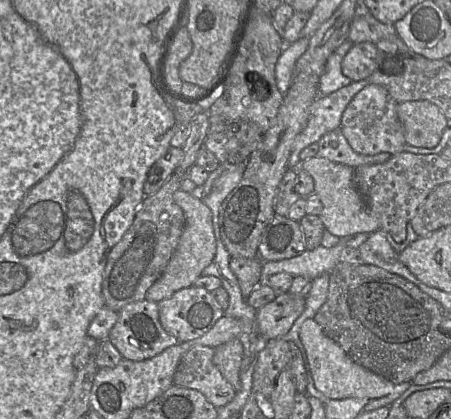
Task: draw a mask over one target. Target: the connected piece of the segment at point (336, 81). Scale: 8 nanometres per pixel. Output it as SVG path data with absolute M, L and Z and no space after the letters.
M347 39L329 56L324 72L319 79L320 95L329 95L352 82L350 78L342 73L341 63L353 44L354 43L350 39Z

